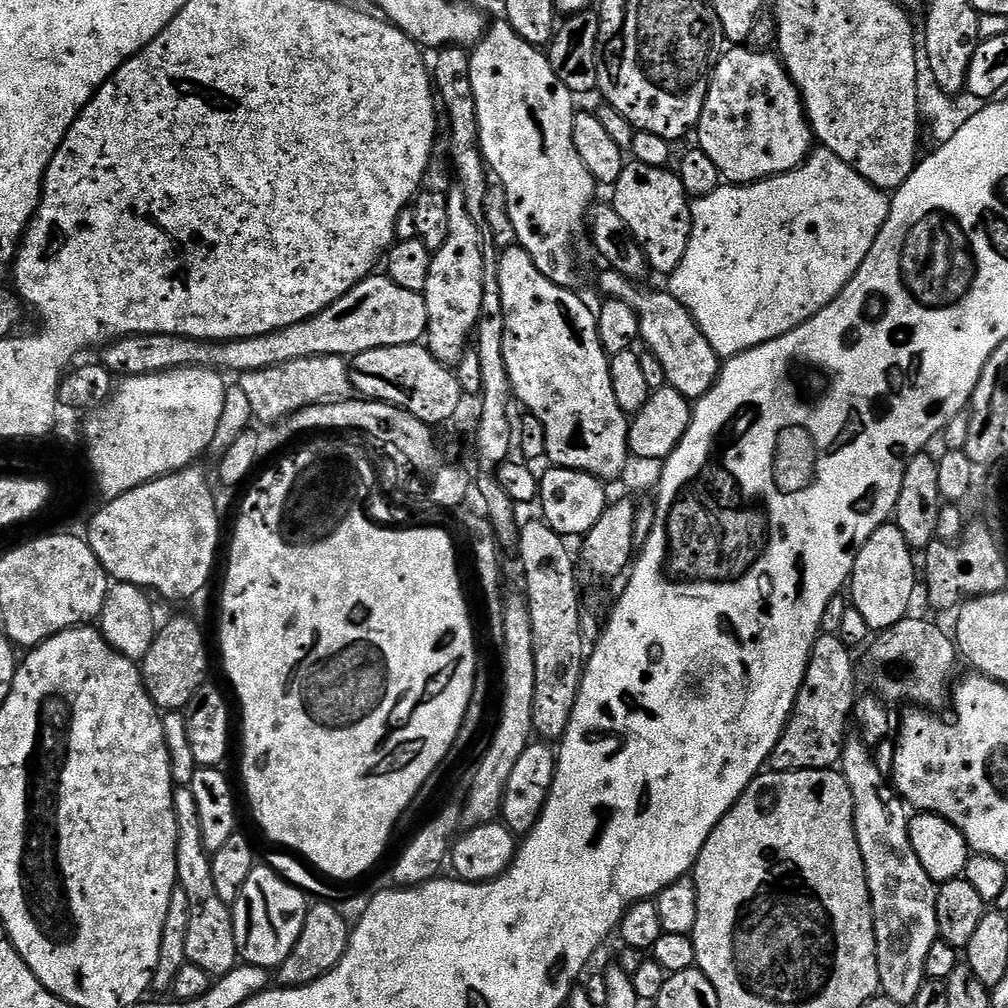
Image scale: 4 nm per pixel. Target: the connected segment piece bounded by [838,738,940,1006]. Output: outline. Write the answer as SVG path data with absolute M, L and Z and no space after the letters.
M859 738L845 739L838 768L846 778L846 786L850 786L856 837L868 875L868 889L872 899L872 917L876 935L876 953L878 954L880 992L902 1006L911 1006L926 979L924 974L926 954L930 954L930 946L934 946L940 934L936 913L938 885L930 878L930 874L926 874L922 862L918 862L918 854L914 854L914 846L910 842L908 833L909 809L890 787L889 777L884 776L881 770L878 770L873 753Z

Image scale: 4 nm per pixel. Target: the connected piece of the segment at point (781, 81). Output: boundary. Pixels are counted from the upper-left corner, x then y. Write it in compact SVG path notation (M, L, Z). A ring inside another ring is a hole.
M732 46L724 57L721 55L715 61L712 69L711 77L708 81L708 93L704 99L702 106L702 114L700 121L696 123L694 136L697 136L698 146L706 154L706 158L710 158L710 162L714 162L714 166L718 166L721 177L729 185L733 184L754 184L757 180L766 180L769 176L780 176L784 172L789 172L804 163L808 159L814 148L814 137L812 128L808 125L808 117L804 114L804 101L800 98L800 91L796 89L796 83L788 77L787 70L784 69L783 63L775 55L767 56L764 52L751 52L748 46Z

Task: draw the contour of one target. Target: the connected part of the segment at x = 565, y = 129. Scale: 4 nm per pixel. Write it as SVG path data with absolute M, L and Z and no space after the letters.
M500 18L496 24L493 23L489 27L485 37L471 49L469 58L470 83L473 87L474 102L477 104L477 130L480 132L479 146L481 154L484 156L484 163L490 169L491 175L497 176L499 187L504 189L506 194L506 206L510 206L510 222L514 222L514 234L516 235L516 244L524 248L530 254L530 258L538 265L550 267L550 275L552 281L563 288L572 288L576 280L576 260L572 257L571 244L575 242L576 235L580 231L585 231L586 217L589 215L590 209L593 207L594 201L597 199L596 191L598 185L596 179L590 174L590 170L586 170L586 166L582 162L582 158L578 158L578 150L574 150L574 118L578 111L578 105L574 101L574 93L566 86L562 86L562 82L558 78L558 74L554 74L554 70L550 66L547 55L537 45L526 42L521 38L508 21Z

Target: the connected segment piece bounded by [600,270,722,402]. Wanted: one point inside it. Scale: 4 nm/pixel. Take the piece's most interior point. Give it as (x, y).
(690, 364)

